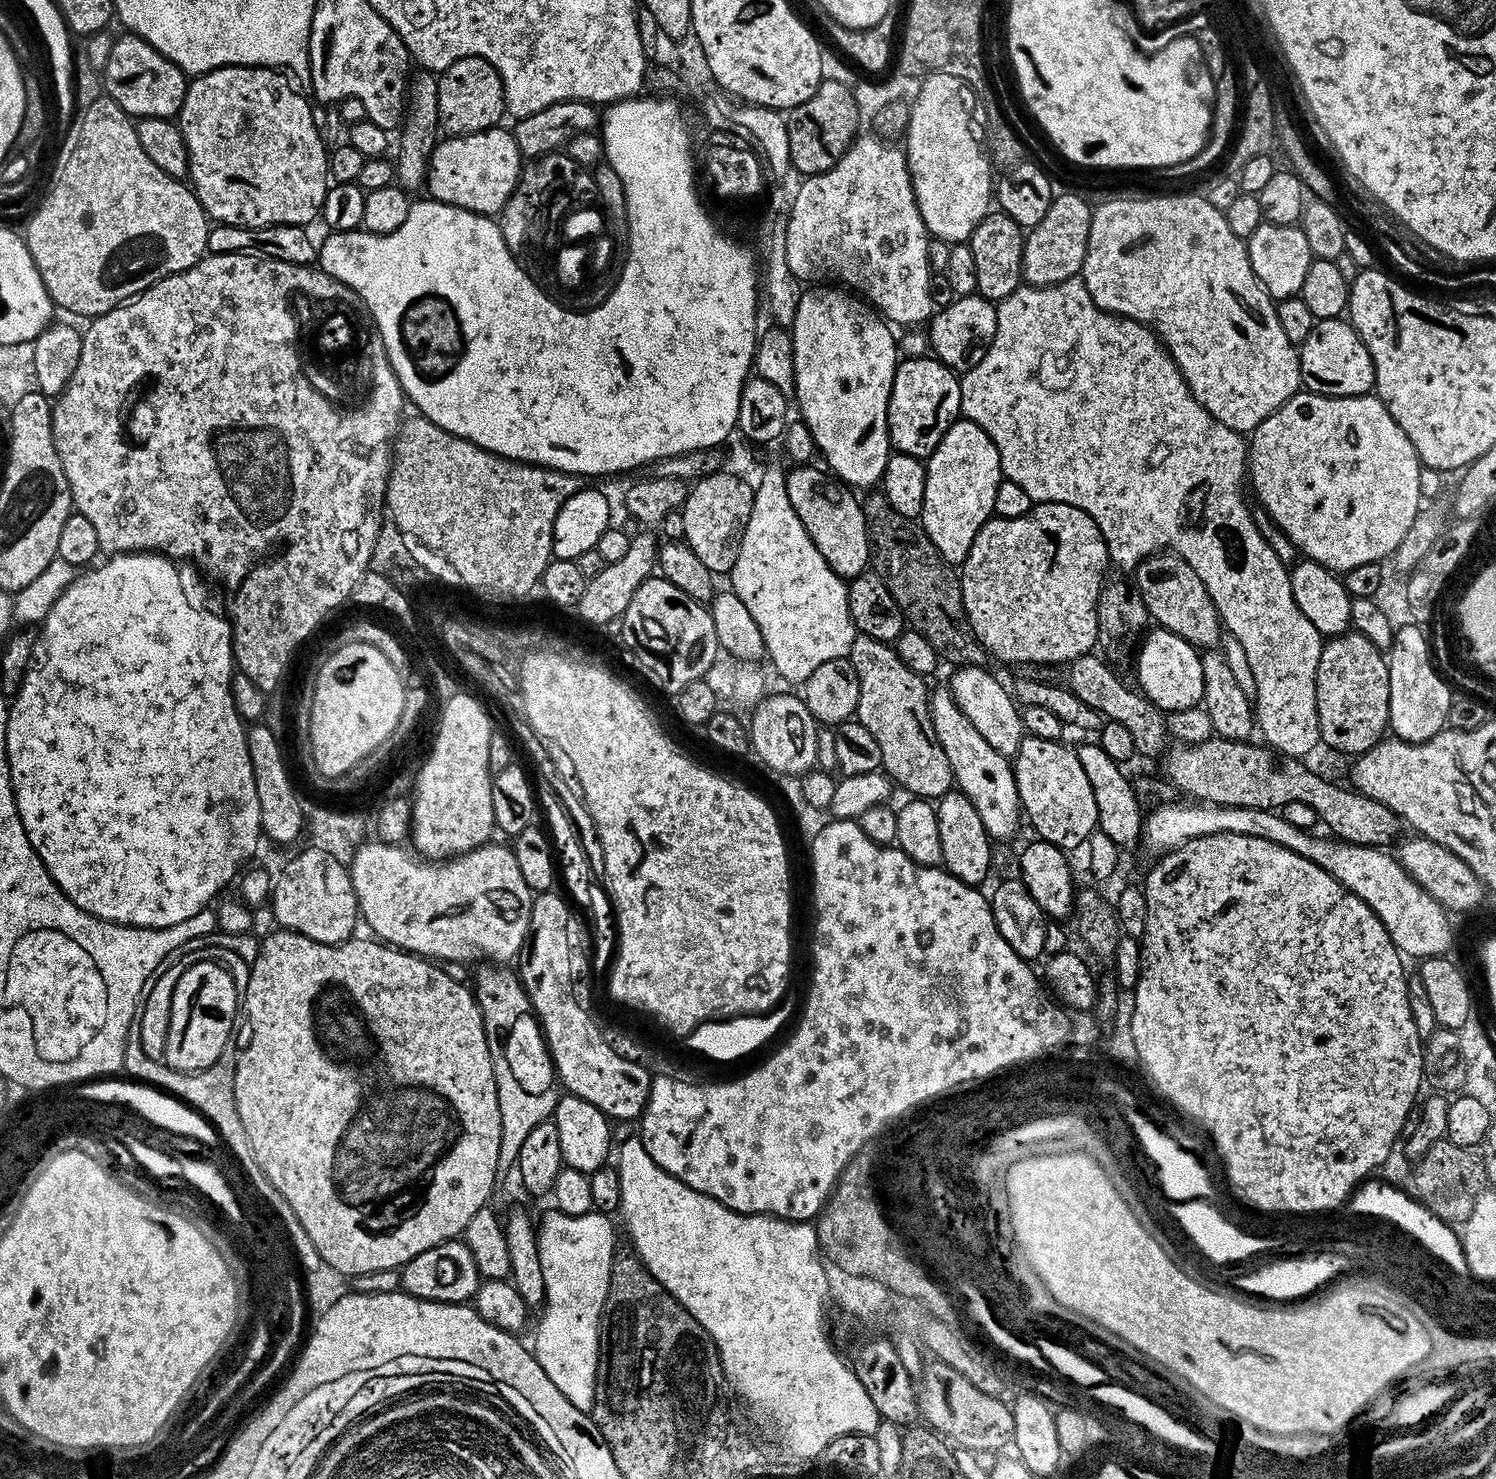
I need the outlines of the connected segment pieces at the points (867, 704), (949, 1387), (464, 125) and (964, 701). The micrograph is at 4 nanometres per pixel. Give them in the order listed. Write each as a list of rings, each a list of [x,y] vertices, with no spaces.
[[[857,635],[850,659],[860,683],[861,697],[858,720],[859,723],[866,726],[866,730],[870,730],[870,734],[874,734],[874,739],[877,740],[878,746],[882,749],[883,771],[899,787],[901,784],[906,791],[912,792],[908,794],[913,797],[929,802],[938,802],[953,791],[956,784],[956,773],[950,766],[950,758],[946,758],[944,744],[938,742],[938,734],[934,730],[930,688],[924,685],[927,684],[925,677],[915,673],[902,660],[893,645],[883,644],[869,636]]]
[[[934,1360],[920,1378],[918,1407],[923,1421],[939,1435],[974,1452],[996,1454],[1014,1444],[1015,1416],[1011,1405],[963,1378],[953,1367]]]
[[[471,56],[465,60],[454,62],[439,77],[438,103],[441,129],[449,137],[473,136],[475,132],[486,132],[497,127],[500,119],[505,119],[508,111],[504,79],[500,77],[500,69],[480,56]]]
[[[957,667],[953,671],[956,673],[952,676],[950,691],[952,697],[956,699],[956,704],[962,710],[962,714],[966,714],[966,718],[970,718],[974,730],[978,730],[978,734],[982,734],[982,738],[986,738],[986,742],[990,742],[990,746],[994,746],[994,750],[998,750],[998,754],[1015,758],[1020,749],[1024,717],[1013,693],[1009,689],[1007,692],[1003,682],[998,677],[991,676],[988,671],[987,667]]]

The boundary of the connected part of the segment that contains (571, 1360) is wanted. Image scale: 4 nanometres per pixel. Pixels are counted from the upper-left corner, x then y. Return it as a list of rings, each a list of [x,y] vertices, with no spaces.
[[[550,1209],[538,1226],[540,1264],[544,1271],[544,1316],[536,1334],[536,1360],[566,1398],[591,1415],[595,1404],[600,1359],[600,1324],[609,1297],[613,1262],[617,1255],[616,1230],[609,1215],[593,1212],[572,1217]]]

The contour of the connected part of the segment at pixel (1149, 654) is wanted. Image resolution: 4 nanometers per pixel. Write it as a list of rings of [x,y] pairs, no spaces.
[[[1157,627],[1155,631],[1149,631],[1143,637],[1142,643],[1144,645],[1141,646],[1140,657],[1136,660],[1136,676],[1140,679],[1140,684],[1138,683],[1139,691],[1147,696],[1165,714],[1186,711],[1190,708],[1197,707],[1204,699],[1201,653],[1193,648],[1191,644],[1188,644],[1182,638],[1178,638],[1174,633],[1166,631],[1164,628]]]

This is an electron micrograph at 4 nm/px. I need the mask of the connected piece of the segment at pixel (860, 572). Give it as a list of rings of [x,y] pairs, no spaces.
[[[803,465],[787,473],[787,493],[798,518],[810,534],[818,552],[826,558],[840,579],[851,582],[863,576],[872,560],[872,545],[868,536],[868,523],[859,496],[842,480],[825,469]]]

